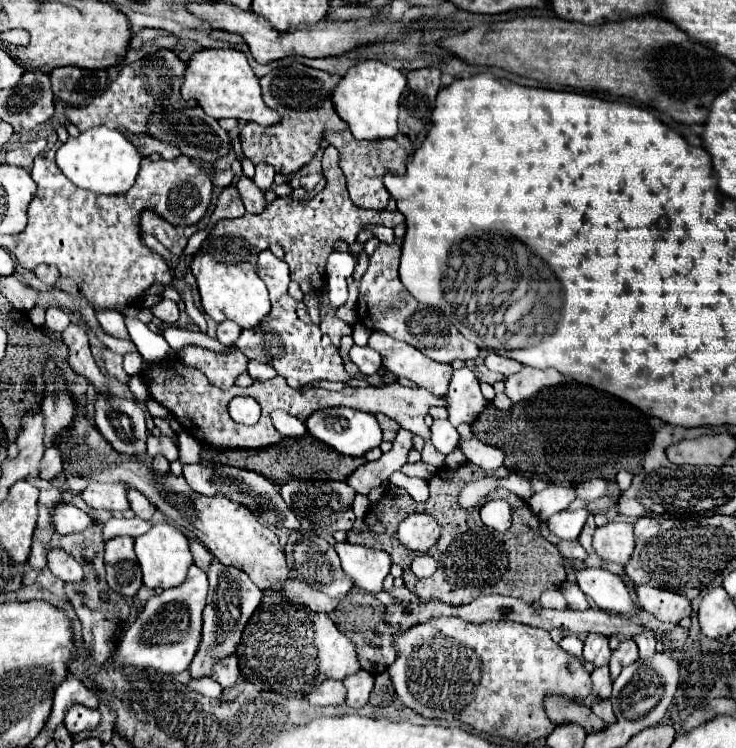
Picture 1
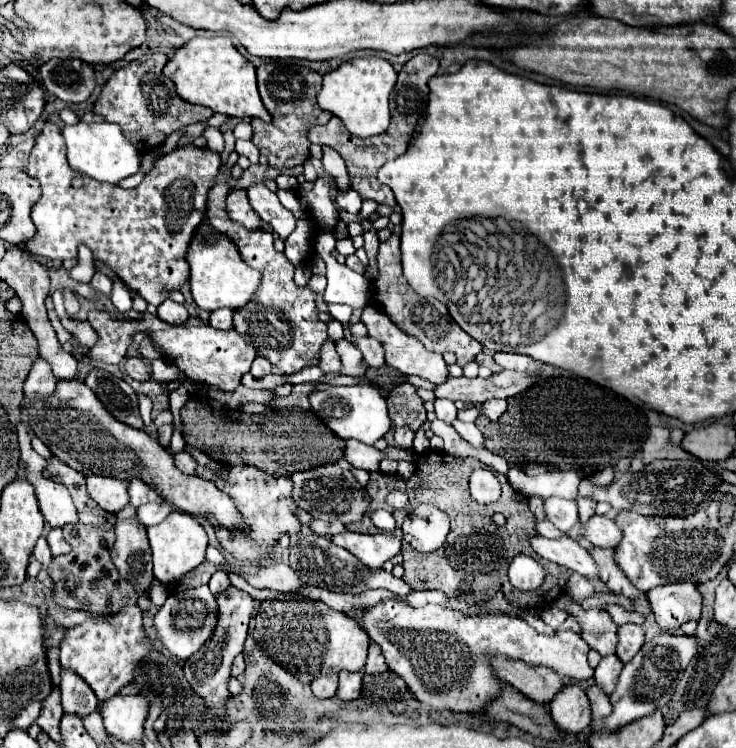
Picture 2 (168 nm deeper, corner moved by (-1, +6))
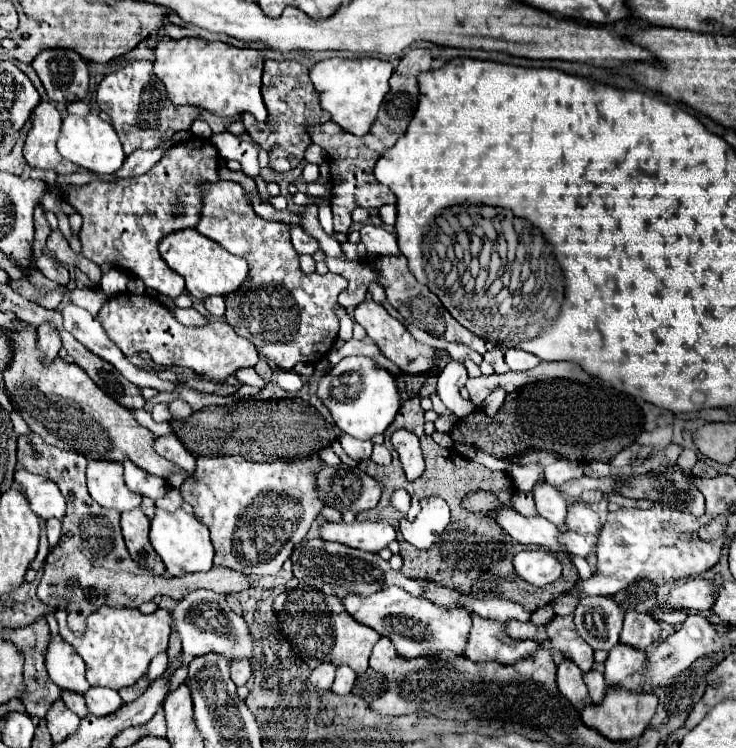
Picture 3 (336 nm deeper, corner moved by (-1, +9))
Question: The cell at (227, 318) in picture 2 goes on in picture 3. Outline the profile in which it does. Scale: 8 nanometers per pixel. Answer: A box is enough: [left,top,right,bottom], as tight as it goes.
[204,297,224,317]

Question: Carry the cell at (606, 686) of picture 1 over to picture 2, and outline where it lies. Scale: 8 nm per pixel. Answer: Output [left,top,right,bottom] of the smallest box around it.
[594,656,622,694]

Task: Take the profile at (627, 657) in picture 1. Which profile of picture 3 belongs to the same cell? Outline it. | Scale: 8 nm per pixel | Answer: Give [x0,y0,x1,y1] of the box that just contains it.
[620,609,662,649]

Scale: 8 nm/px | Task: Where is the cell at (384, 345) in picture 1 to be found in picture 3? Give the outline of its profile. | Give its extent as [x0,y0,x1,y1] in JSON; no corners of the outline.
[354,301,436,375]

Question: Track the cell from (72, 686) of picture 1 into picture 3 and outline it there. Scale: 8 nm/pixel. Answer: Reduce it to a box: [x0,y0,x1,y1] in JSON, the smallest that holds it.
[56,607,172,691]

